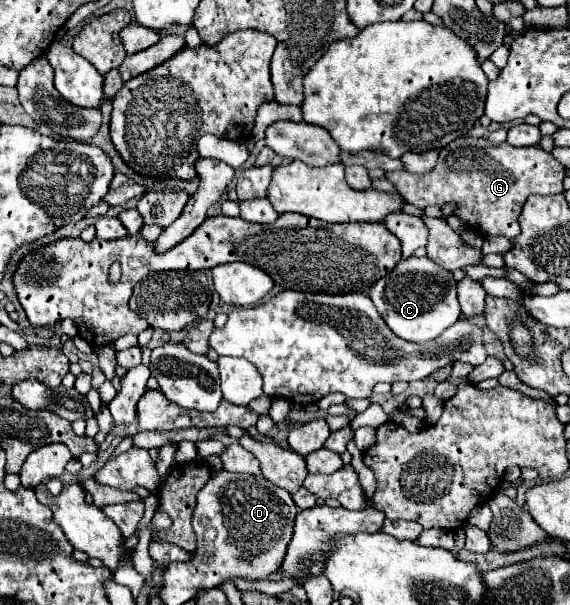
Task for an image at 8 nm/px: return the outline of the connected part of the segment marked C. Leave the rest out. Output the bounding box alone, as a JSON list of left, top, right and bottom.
[370,256,460,344]

